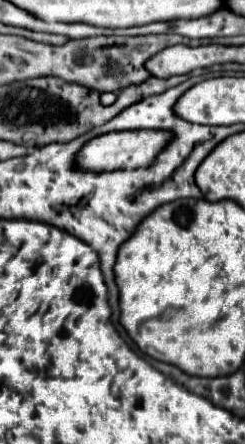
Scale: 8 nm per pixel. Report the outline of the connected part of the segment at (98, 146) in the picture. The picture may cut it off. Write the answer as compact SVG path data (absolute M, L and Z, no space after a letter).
M127 130L127 132L111 132L93 138L87 142L81 152L79 152L79 166L83 170L93 170L93 172L103 172L103 170L131 170L131 168L141 168L147 166L169 142L171 134L163 130Z

